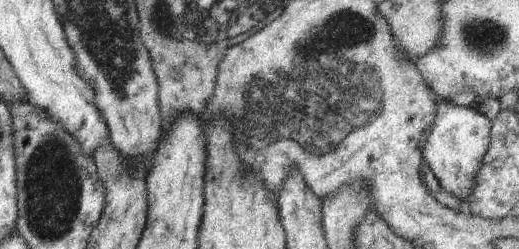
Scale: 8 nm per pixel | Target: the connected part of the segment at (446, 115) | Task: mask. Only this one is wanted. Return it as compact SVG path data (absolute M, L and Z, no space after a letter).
M436 102L434 120L428 132L428 138L422 148L422 160L434 172L442 190L454 194L464 204L464 198L472 190L472 178L476 176L482 156L490 142L490 120L480 114L474 106L454 106L452 102Z

